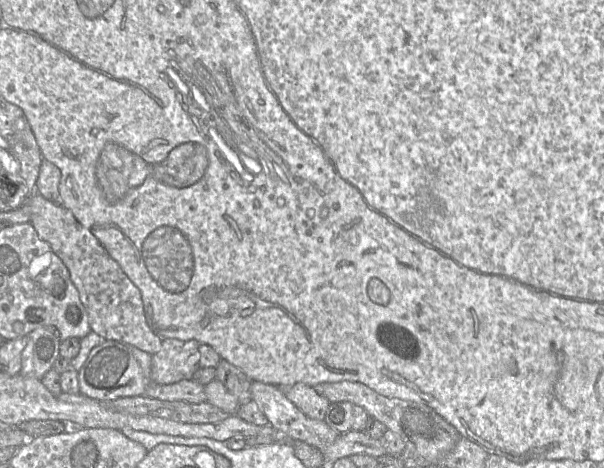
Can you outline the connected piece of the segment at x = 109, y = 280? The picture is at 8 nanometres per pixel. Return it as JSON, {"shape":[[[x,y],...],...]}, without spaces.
{"shape":[[[34,192],[26,201],[30,223],[38,236],[46,241],[69,270],[71,280],[86,308],[91,330],[103,339],[133,345],[153,355],[159,351],[162,339],[147,323],[141,292],[109,255],[99,240],[74,217],[72,212]]]}

